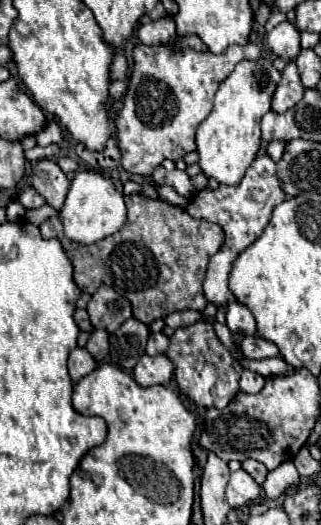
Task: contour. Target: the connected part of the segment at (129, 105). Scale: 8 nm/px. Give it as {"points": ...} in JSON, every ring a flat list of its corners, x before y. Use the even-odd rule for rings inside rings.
{"points":[[142,45,132,51,132,73,120,111,114,115,114,131,122,153,122,167,136,175,152,175,164,161,178,161,196,149,196,129,212,111,214,93,220,83,244,59,260,59,262,51,254,45,232,45,222,55,202,53,180,45]]}

